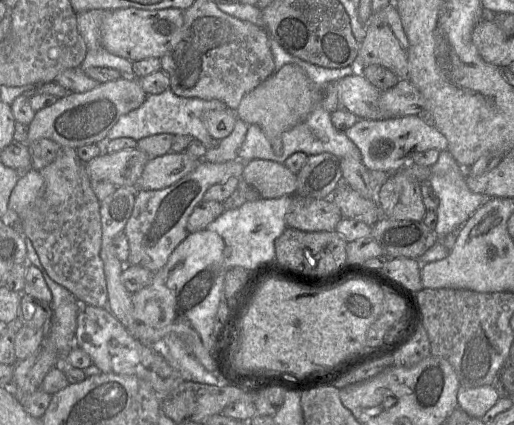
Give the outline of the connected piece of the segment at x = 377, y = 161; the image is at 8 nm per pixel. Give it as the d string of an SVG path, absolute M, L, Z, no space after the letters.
M412 114L382 120L359 119L345 133L360 150L362 163L370 172L394 174L404 168L417 152L429 149L448 151L446 137L423 115Z

